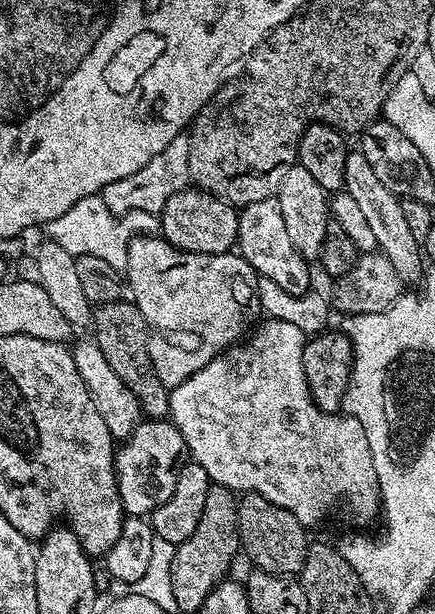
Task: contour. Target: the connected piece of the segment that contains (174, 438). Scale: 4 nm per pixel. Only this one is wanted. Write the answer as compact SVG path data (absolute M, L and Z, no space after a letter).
M168 418L142 420L116 451L119 498L127 515L148 516L174 494L178 475L188 460L185 438Z

